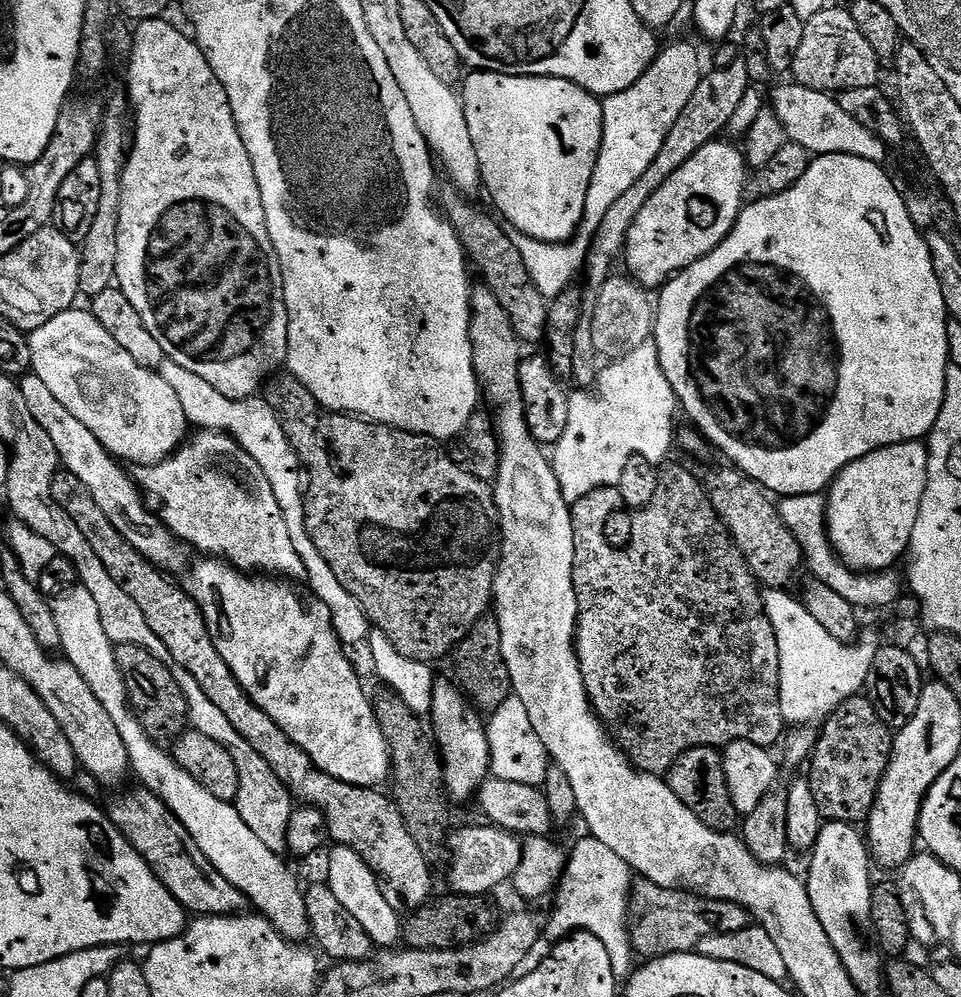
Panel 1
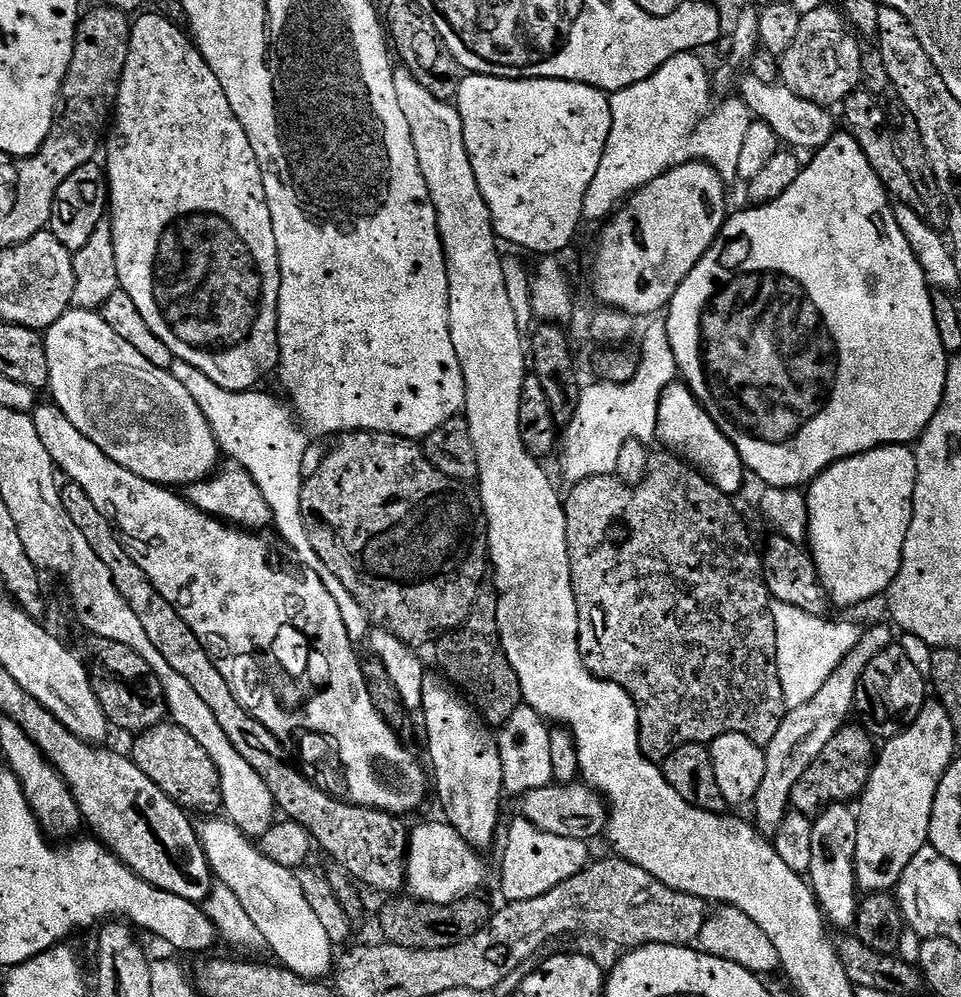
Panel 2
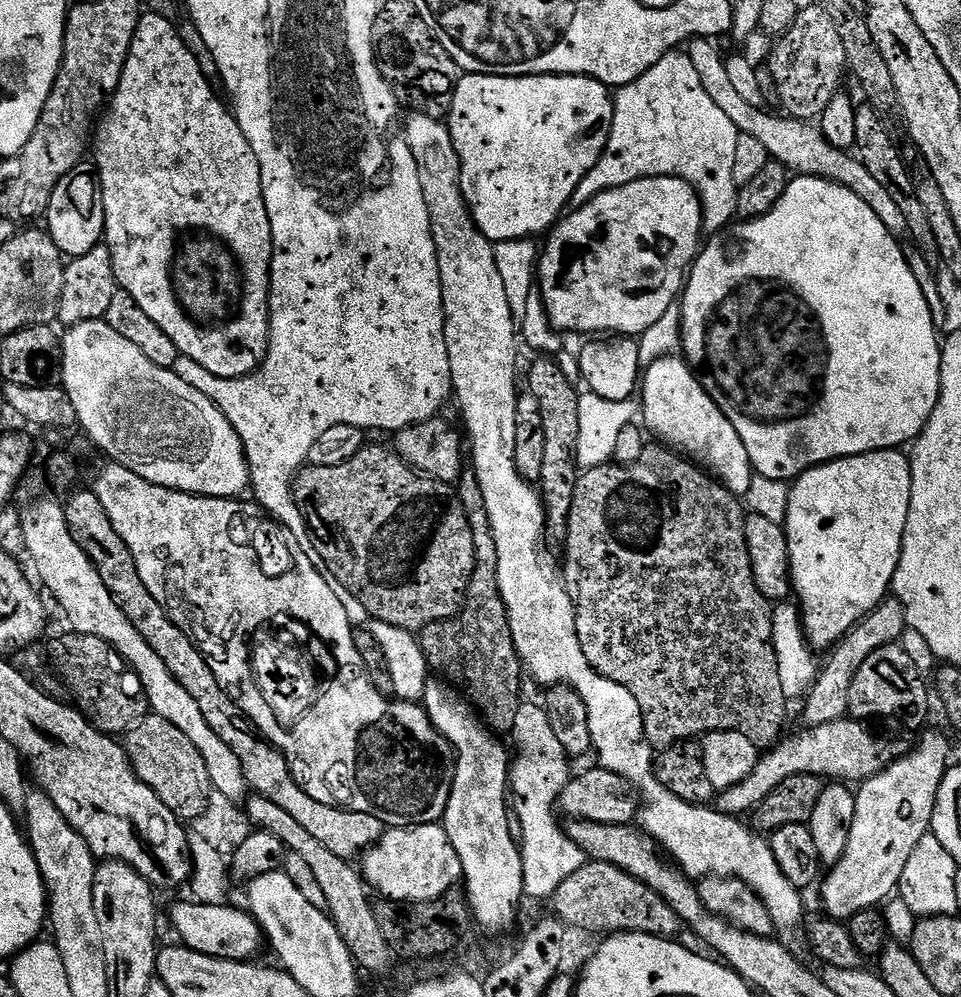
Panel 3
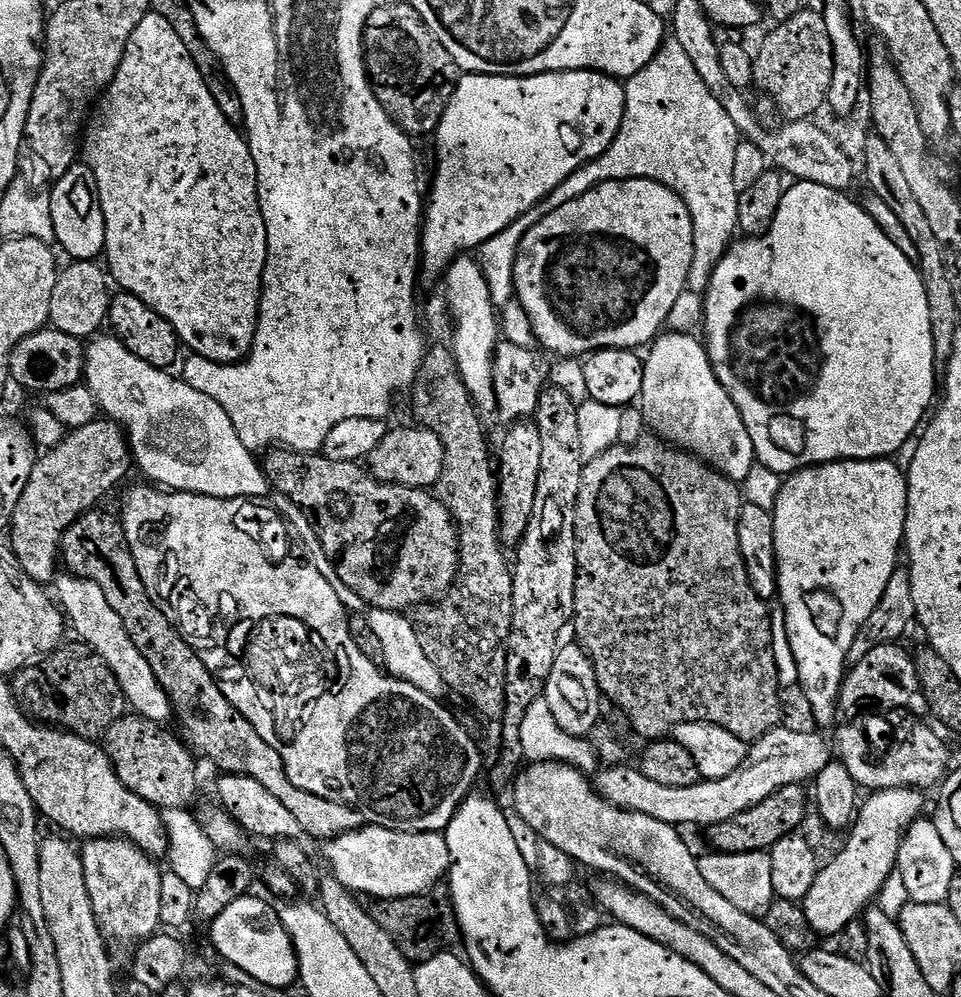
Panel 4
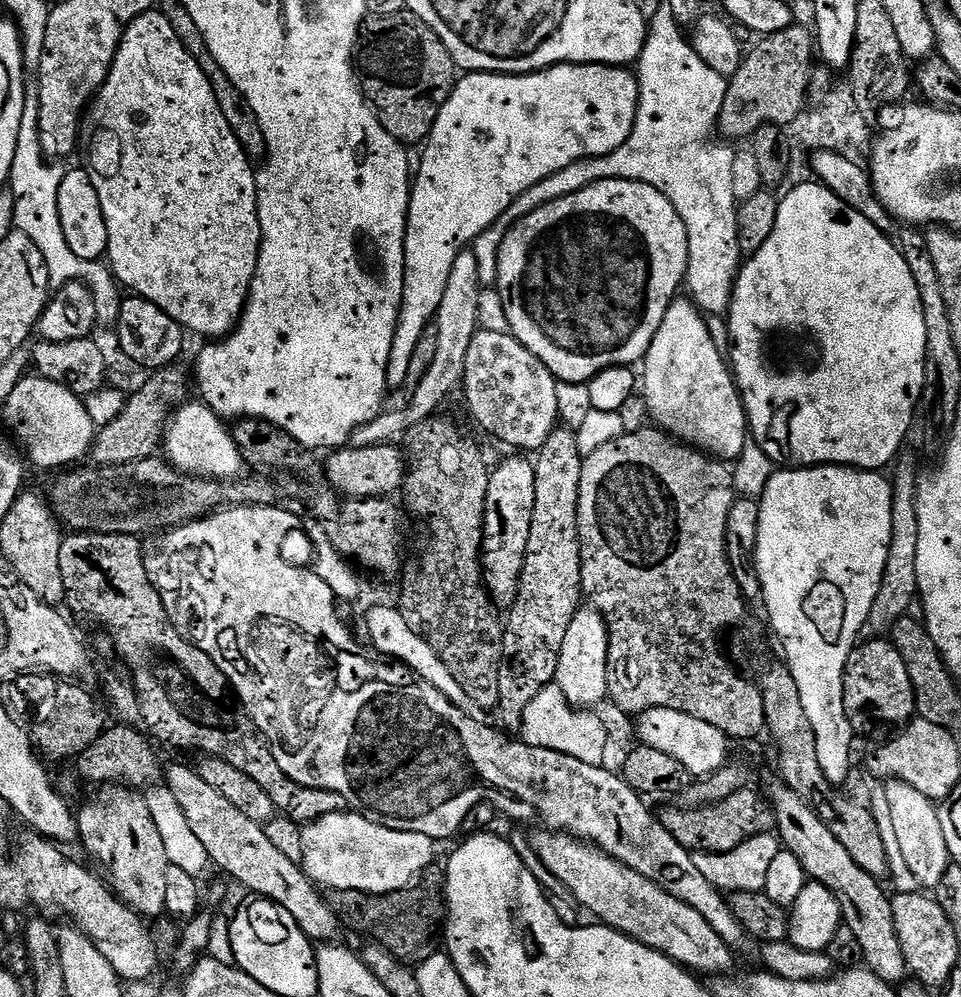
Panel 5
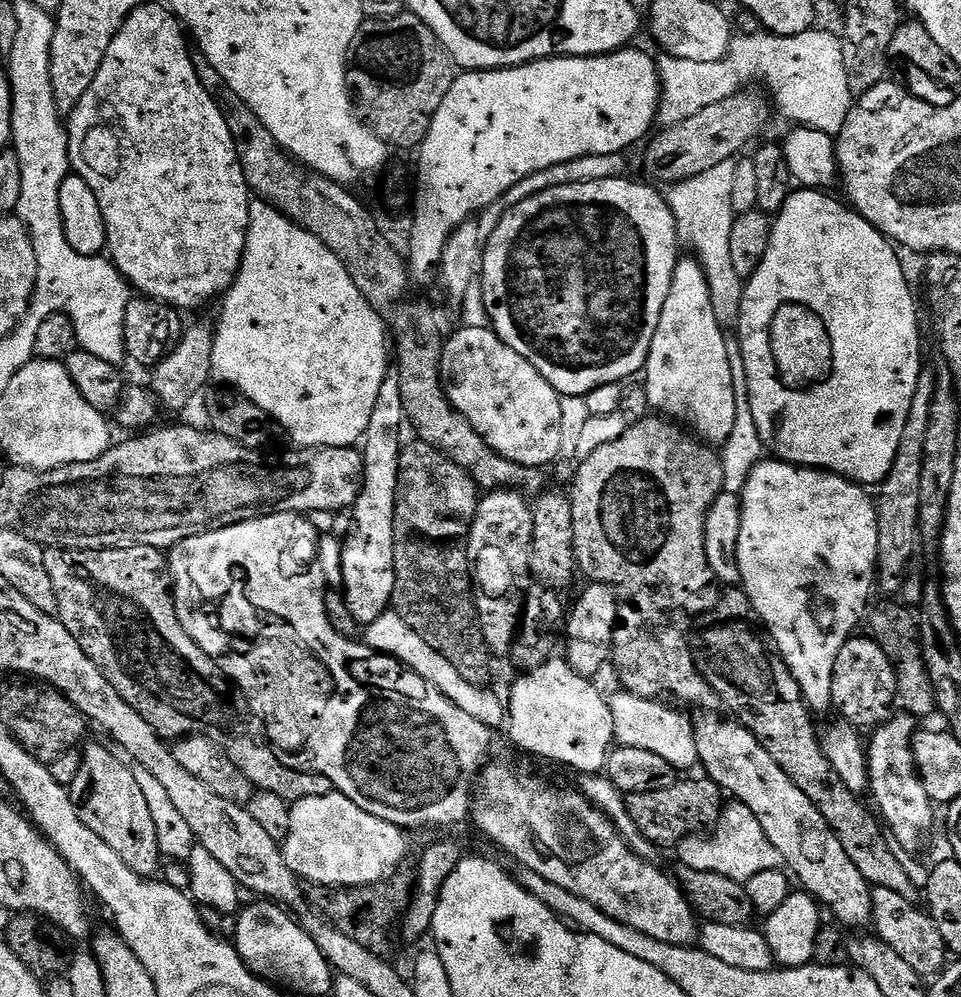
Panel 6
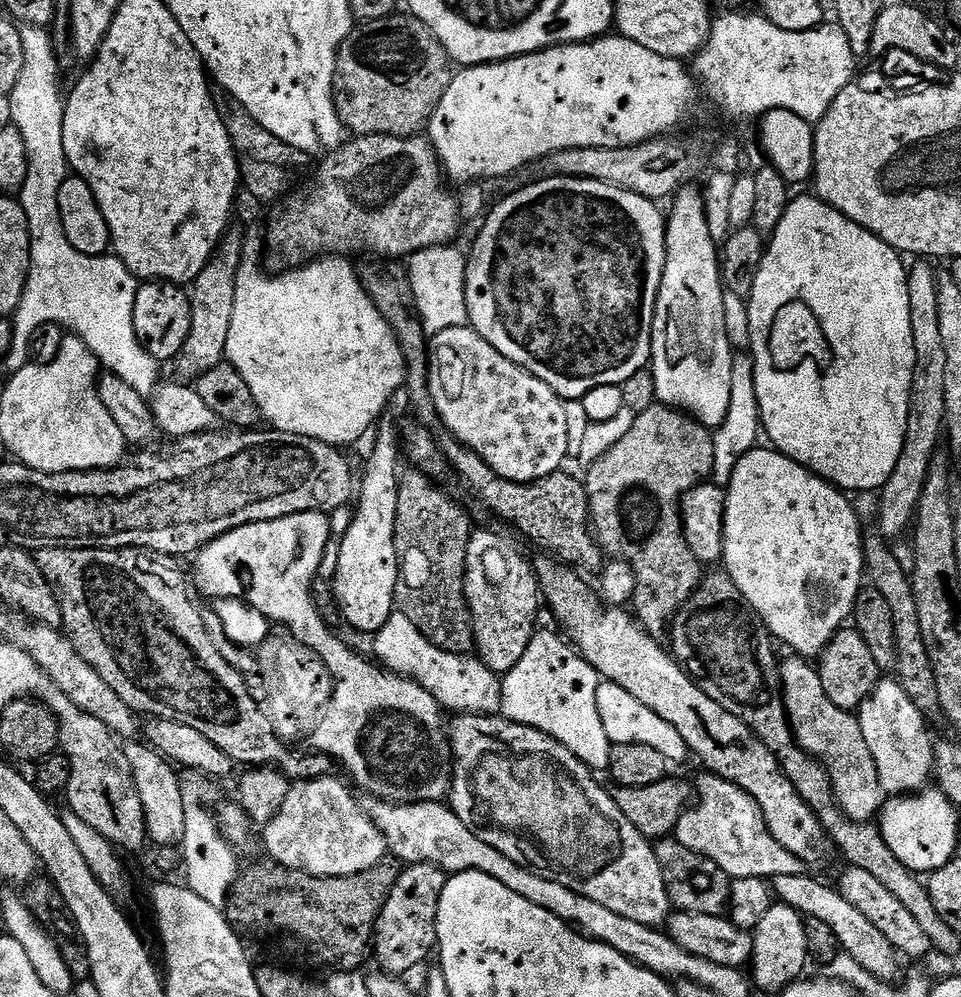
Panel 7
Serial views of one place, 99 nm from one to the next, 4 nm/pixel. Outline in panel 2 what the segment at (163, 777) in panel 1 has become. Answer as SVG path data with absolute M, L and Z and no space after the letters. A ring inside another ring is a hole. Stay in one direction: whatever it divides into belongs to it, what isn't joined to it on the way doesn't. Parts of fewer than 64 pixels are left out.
M216 818L205 819L208 821L199 825L200 845L208 855L208 864L215 879L234 890L246 914L250 914L250 922L254 922L260 931L261 941L265 945L268 943L273 954L280 959L277 961L294 974L315 981L324 978L327 972L329 975L334 968L334 946L314 910L310 910L310 902L306 902L306 894L302 894L302 886L298 886L296 872L283 869L266 858L231 820L212 819Z

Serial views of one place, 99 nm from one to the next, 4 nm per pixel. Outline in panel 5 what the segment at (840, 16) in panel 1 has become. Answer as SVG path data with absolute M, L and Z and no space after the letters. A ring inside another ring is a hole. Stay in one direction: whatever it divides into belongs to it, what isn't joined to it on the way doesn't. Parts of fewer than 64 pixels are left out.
M793 26L765 36L759 43L749 56L747 53L741 59L739 70L728 80L718 132L721 137L729 136L724 137L729 141L747 141L767 124L783 126L805 111L807 105L804 103L808 100L808 87L812 84L813 33Z

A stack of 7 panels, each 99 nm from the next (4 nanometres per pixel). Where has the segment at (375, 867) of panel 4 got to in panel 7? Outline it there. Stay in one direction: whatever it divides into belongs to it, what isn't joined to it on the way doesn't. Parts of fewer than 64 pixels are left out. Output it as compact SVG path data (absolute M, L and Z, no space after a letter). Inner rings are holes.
M324 776L320 780L296 782L289 787L282 810L262 828L264 848L268 851L265 853L277 864L309 872L311 876L349 876L362 870L370 870L386 859L388 843L385 842L378 826L368 817L362 804L360 808L359 802L352 797L353 789L343 779L336 779Z

